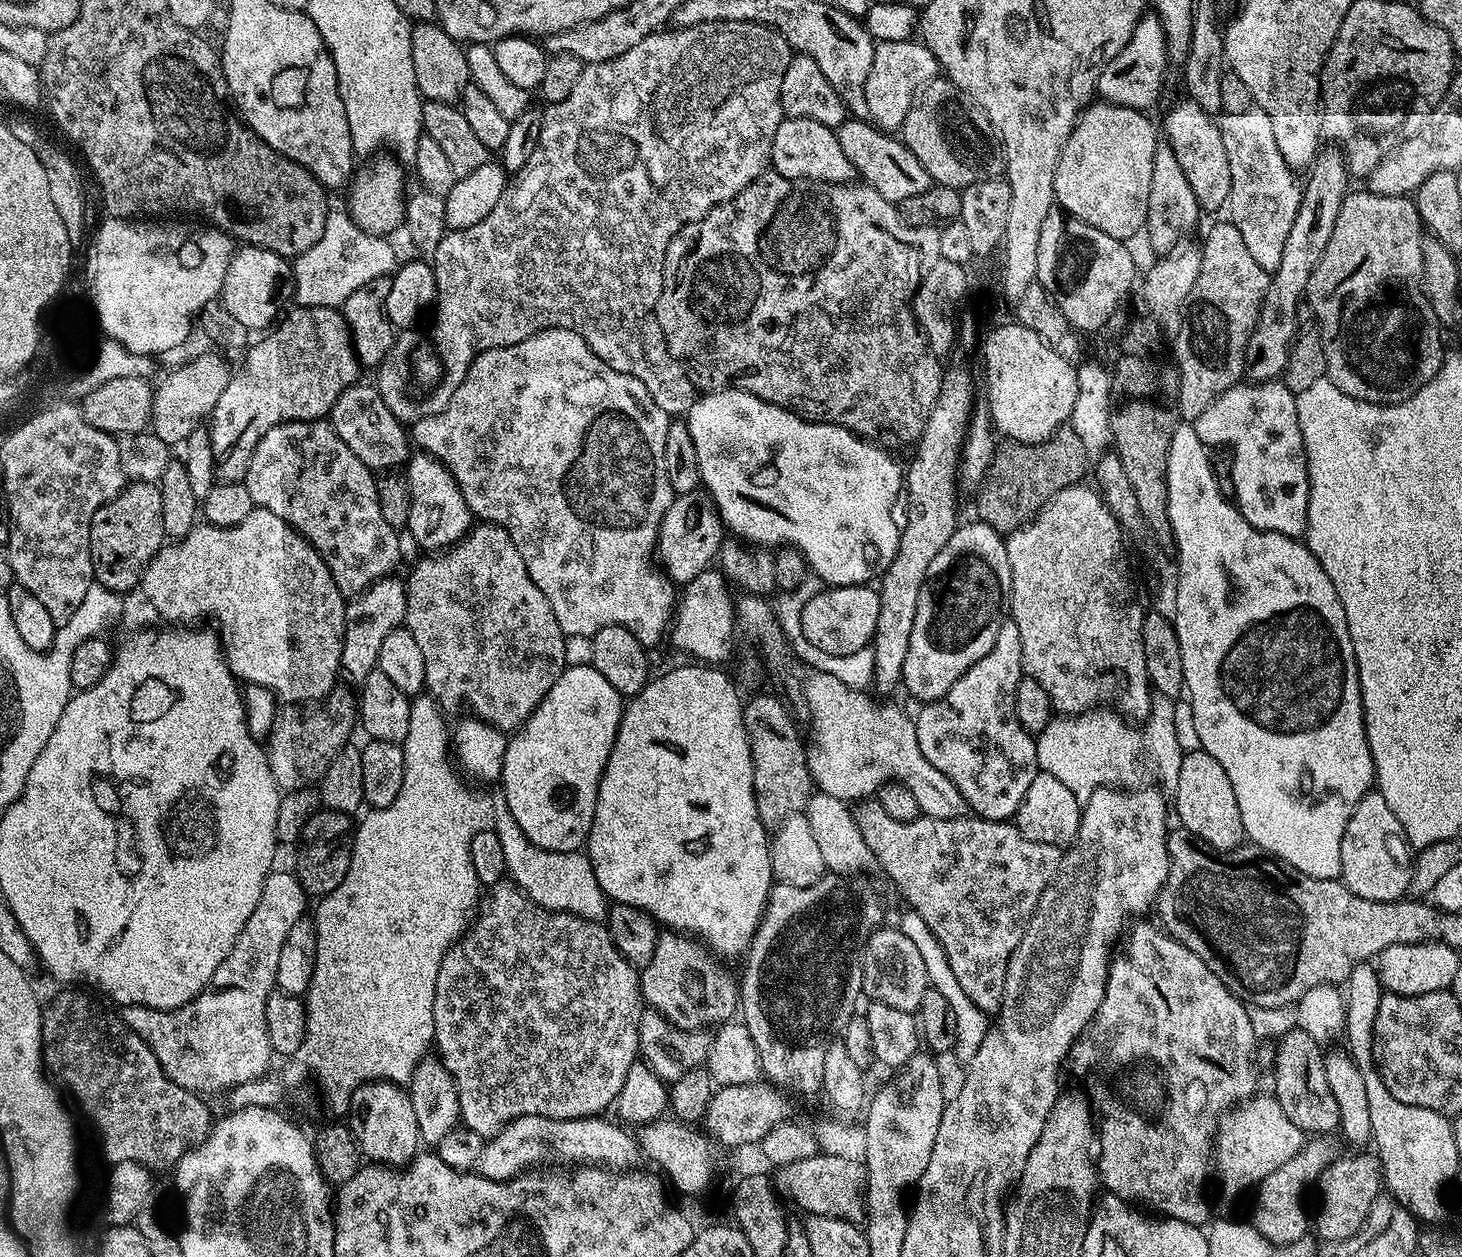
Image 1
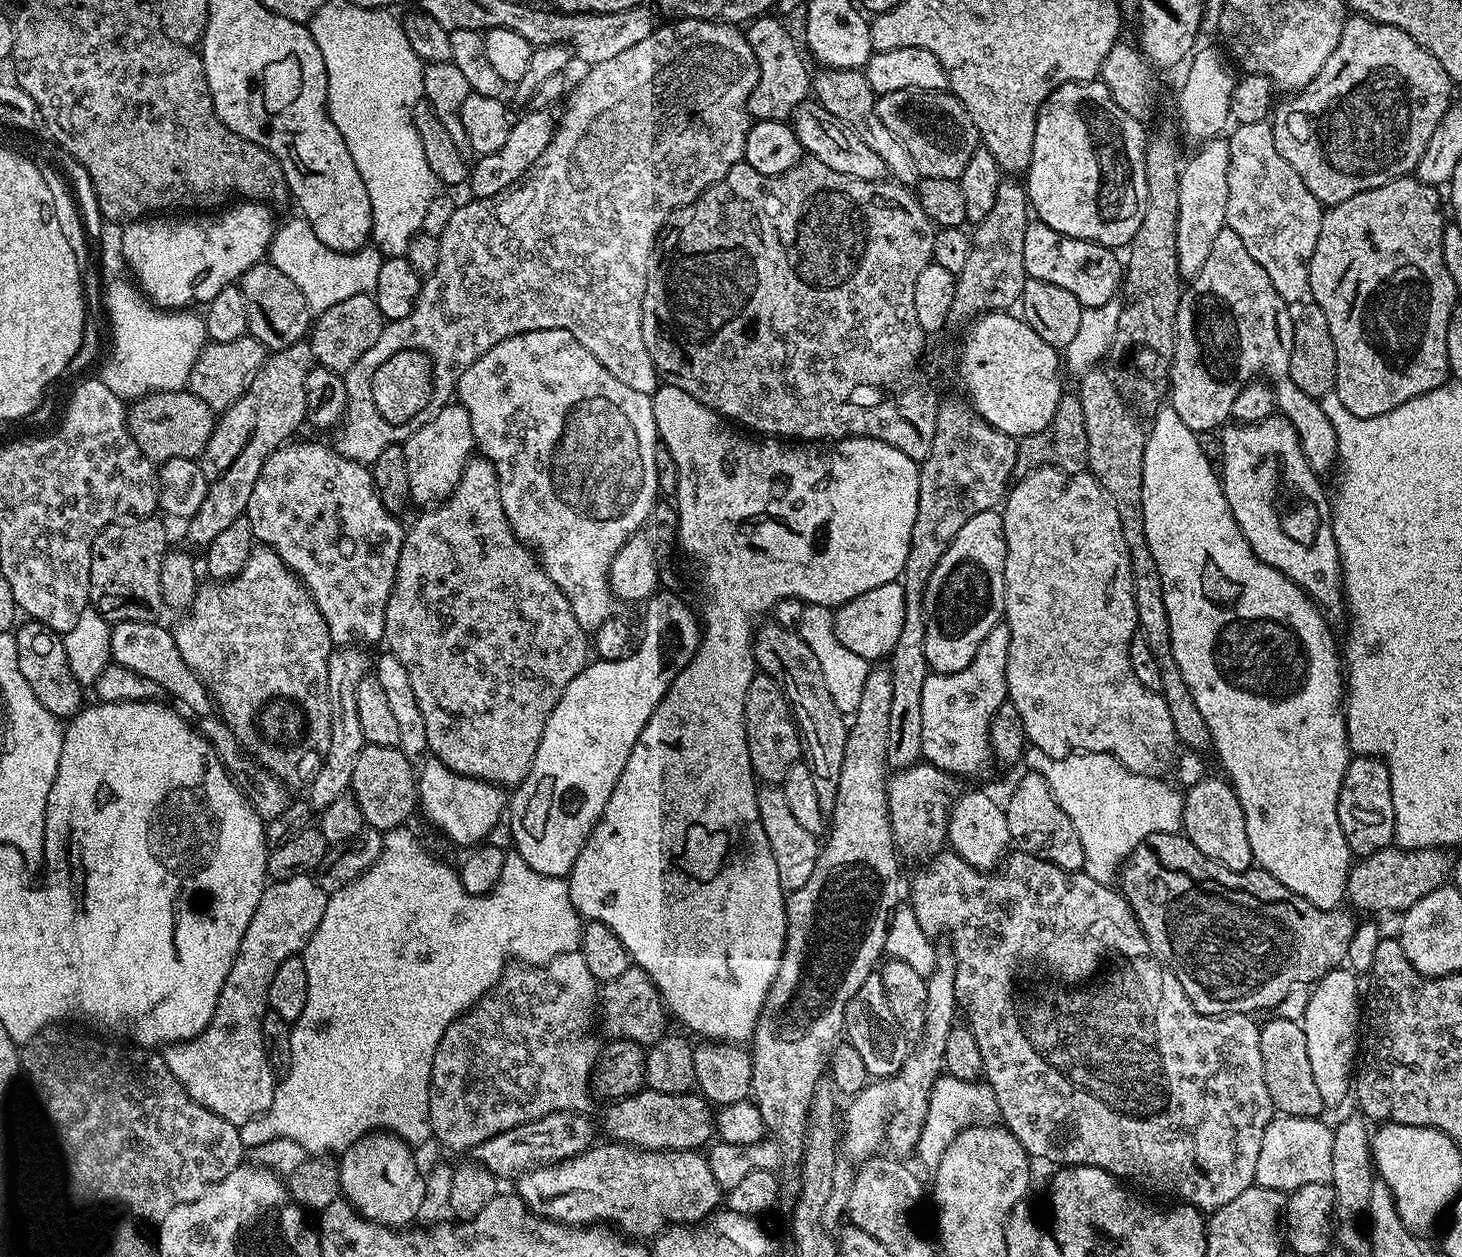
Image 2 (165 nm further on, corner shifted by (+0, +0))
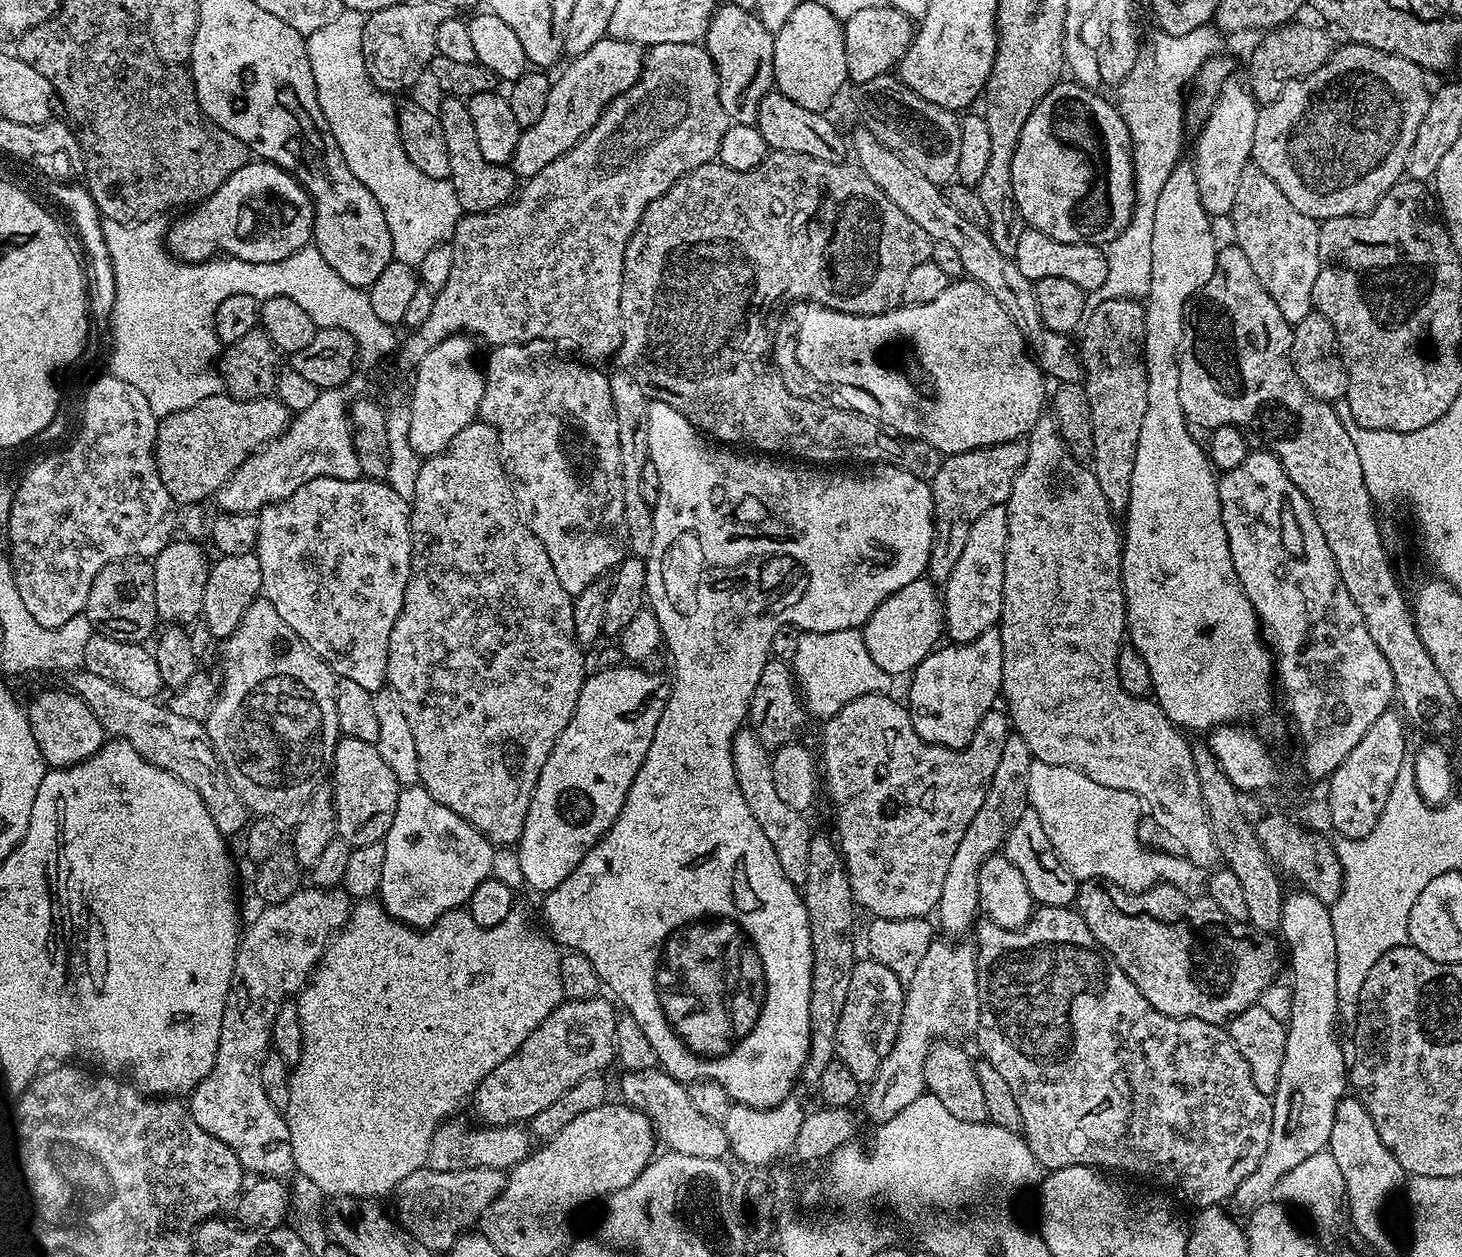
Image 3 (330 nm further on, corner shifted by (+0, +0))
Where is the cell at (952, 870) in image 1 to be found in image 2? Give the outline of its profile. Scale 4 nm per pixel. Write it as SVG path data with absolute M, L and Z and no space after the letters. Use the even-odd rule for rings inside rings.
M951 850L937 852L935 856L927 861L927 864L928 868L922 869L912 880L912 897L910 897L912 909L918 918L918 926L922 926L922 930L928 937L937 938L936 936L942 935L943 932L949 932L952 935L950 947L956 959L954 994L956 995L959 1011L962 1013L963 1019L964 1016L968 1019L965 1020L967 1027L972 1029L974 1042L978 1042L978 1050L982 1054L982 1066L984 1067L982 1076L986 1081L987 1087L991 1088L994 1098L998 1102L999 1119L1002 1121L1003 1127L1007 1128L1009 1132L1013 1132L1020 1139L1029 1157L1035 1158L1037 1161L1039 1161L1038 1159L1049 1160L1050 1163L1056 1164L1055 1166L1085 1164L1091 1168L1101 1168L1121 1182L1127 1182L1129 1185L1137 1184L1138 1187L1145 1188L1148 1192L1161 1192L1164 1196L1173 1196L1173 1201L1190 1204L1193 1208L1199 1208L1201 1213L1204 1214L1217 1212L1222 1206L1226 1206L1226 1202L1234 1202L1234 1198L1238 1198L1238 1194L1242 1194L1242 1190L1246 1190L1256 1184L1258 1158L1262 1154L1262 1138L1264 1137L1266 1126L1272 1121L1274 1109L1272 1107L1272 1099L1270 1098L1270 1090L1266 1090L1266 1074L1262 1070L1260 1024L1257 1021L1252 1021L1255 1019L1251 1015L1229 1014L1227 1016L1203 1016L1192 1005L1190 998L1186 998L1186 990L1182 990L1182 982L1178 982L1178 978L1172 971L1163 967L1160 961L1152 955L1148 946L1148 939L1144 937L1144 931L1140 928L1140 923L1137 922L1131 906L1128 905L1128 901L1124 899L1123 895L1115 887L1090 878L1087 872L1083 870L1067 872L1050 862L1046 862L1042 858L1031 856L1028 852L1021 852L1019 850L1013 851L991 875L982 873L974 866L970 866L958 853Z

